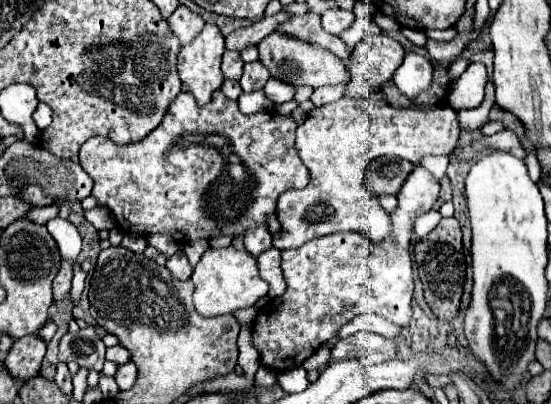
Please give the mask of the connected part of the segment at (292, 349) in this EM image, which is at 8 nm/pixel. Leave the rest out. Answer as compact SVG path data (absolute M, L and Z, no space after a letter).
M416 166L396 198L398 208L390 214L394 230L382 244L372 244L364 234L346 232L314 238L306 242L306 246L282 252L282 270L288 290L260 308L252 324L252 342L264 366L278 372L300 366L324 342L334 338L340 326L358 314L372 312L398 326L410 322L414 280L408 242L412 222L416 216L432 210L440 198L440 180L426 168Z

